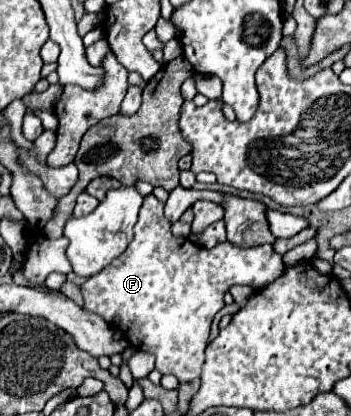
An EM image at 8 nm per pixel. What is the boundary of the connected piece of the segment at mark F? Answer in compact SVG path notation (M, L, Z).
M155 195L145 197L139 221L135 223L135 237L111 265L107 265L101 273L89 277L81 287L85 297L85 309L101 315L113 329L119 329L133 349L141 349L155 355L155 369L175 375L181 383L189 383L201 375L201 367L205 361L205 347L211 333L211 323L215 313L225 305L223 295L233 285L247 287L265 287L277 275L283 273L283 257L273 251L271 245L259 247L235 247L233 243L219 243L213 249L199 247L187 237L175 237L171 233L171 223L163 215L163 203L155 199Z

